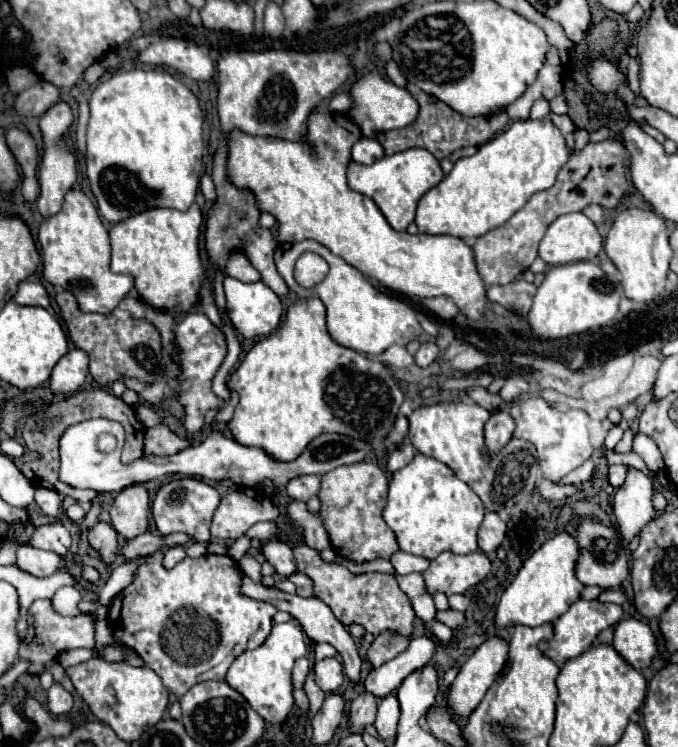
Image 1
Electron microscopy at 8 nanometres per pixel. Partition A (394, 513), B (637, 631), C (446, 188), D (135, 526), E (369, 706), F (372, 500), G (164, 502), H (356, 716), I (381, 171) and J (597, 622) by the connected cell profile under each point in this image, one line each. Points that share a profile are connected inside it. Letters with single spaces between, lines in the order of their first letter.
A
B
C
D
E H
F
G
I
J

